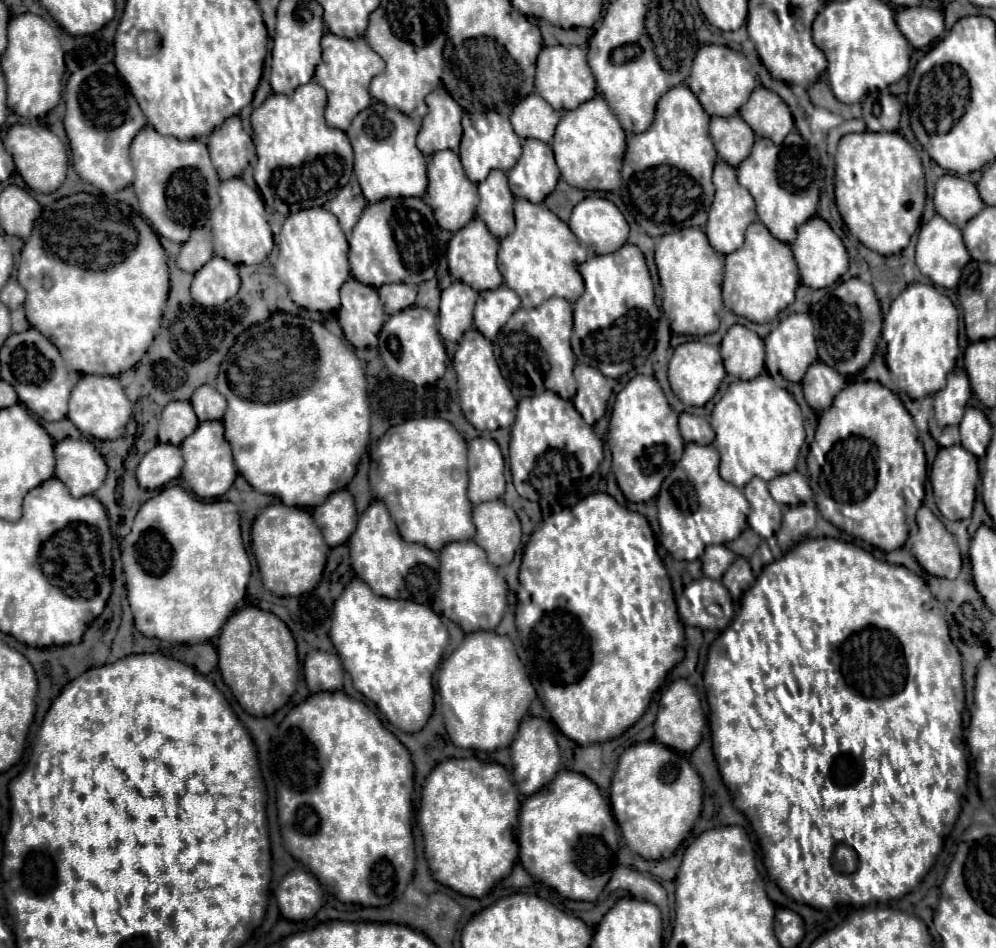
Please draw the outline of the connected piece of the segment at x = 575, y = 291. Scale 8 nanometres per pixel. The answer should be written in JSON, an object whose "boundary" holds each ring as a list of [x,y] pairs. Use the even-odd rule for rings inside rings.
{"boundary":[[[516,199],[514,215],[516,229],[500,241],[498,251],[498,269],[504,283],[520,295],[524,309],[538,307],[550,297],[576,301],[584,293],[584,283],[574,265],[586,259],[586,249],[582,251],[578,237],[544,203],[532,205],[528,199]]]}

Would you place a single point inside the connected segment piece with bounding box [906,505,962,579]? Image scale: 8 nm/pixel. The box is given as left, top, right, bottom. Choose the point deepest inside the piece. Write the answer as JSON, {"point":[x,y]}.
{"point":[936,550]}

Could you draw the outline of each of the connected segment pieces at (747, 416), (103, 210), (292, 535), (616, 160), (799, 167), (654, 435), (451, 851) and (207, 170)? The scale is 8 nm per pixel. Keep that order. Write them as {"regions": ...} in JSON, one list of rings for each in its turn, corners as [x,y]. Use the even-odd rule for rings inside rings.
{"regions":[[[[762,373],[750,381],[730,383],[730,387],[726,389],[726,393],[716,403],[716,407],[710,415],[710,425],[716,433],[714,447],[720,453],[720,477],[724,477],[724,481],[728,481],[736,487],[744,487],[752,477],[770,481],[772,477],[794,471],[798,455],[800,455],[800,447],[806,437],[804,419],[802,419],[798,403],[786,389],[778,387],[776,381],[768,373]]],[[[76,193],[70,197],[58,199],[60,203],[52,203],[50,207],[42,209],[42,215],[34,223],[34,231],[30,239],[22,247],[22,261],[18,265],[18,283],[26,289],[26,301],[24,301],[24,311],[28,317],[28,323],[34,329],[40,329],[44,337],[48,337],[56,349],[60,349],[68,369],[78,371],[78,373],[90,373],[90,375],[120,375],[122,371],[128,371],[134,367],[142,355],[148,351],[150,343],[154,341],[156,331],[160,329],[160,319],[162,319],[162,309],[168,297],[168,263],[166,263],[166,251],[162,249],[158,235],[152,231],[152,227],[136,213],[130,209],[130,205],[120,203],[116,199],[110,199],[106,195],[90,195],[90,193]]],[[[274,503],[254,519],[252,551],[258,561],[264,587],[278,597],[296,597],[318,585],[330,547],[324,543],[308,509]]],[[[596,95],[584,105],[564,113],[550,145],[562,179],[568,185],[588,191],[614,191],[620,187],[620,167],[626,151],[626,137],[618,117],[612,113],[602,95]]],[[[790,133],[776,153],[776,145],[768,139],[756,139],[748,161],[742,161],[736,169],[740,185],[744,185],[756,203],[758,219],[768,227],[768,231],[784,243],[792,243],[796,239],[796,227],[808,221],[818,207],[822,169],[818,161],[816,147],[808,145],[796,133]]],[[[636,375],[616,395],[606,441],[612,451],[612,471],[618,487],[634,503],[656,497],[664,477],[672,471],[686,444],[678,431],[678,413],[670,409],[658,381],[646,375]]],[[[478,757],[446,759],[446,761],[438,763],[438,765],[432,769],[432,773],[426,777],[426,781],[424,781],[422,805],[420,805],[420,809],[418,809],[418,827],[420,827],[422,837],[424,837],[424,855],[426,855],[426,861],[428,861],[428,867],[430,867],[432,877],[434,877],[438,883],[442,883],[442,885],[454,889],[456,893],[466,895],[466,897],[482,897],[482,895],[486,895],[496,881],[500,881],[502,877],[506,877],[506,875],[512,871],[512,865],[514,865],[514,861],[516,861],[516,857],[518,857],[518,841],[516,841],[516,837],[514,837],[514,835],[516,835],[516,829],[518,829],[518,807],[520,807],[520,803],[518,803],[518,793],[516,793],[516,789],[514,789],[514,785],[512,785],[512,777],[510,777],[510,773],[506,771],[504,765],[500,765],[500,763],[496,763],[496,761],[484,763],[484,761],[480,761]]],[[[146,125],[130,143],[130,161],[136,173],[132,187],[142,215],[150,219],[160,237],[184,243],[196,227],[206,223],[210,203],[218,201],[220,179],[210,161],[208,147],[198,139],[180,141],[164,137],[152,125]]]]}

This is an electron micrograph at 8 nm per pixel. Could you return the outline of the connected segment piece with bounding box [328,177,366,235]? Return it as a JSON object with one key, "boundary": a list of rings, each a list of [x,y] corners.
{"boundary":[[[352,177],[352,181],[348,181],[348,185],[344,185],[344,189],[340,189],[340,193],[330,201],[328,209],[338,217],[340,227],[344,229],[346,235],[350,235],[354,223],[358,221],[360,213],[366,207],[366,199],[360,191],[358,181]]]}

